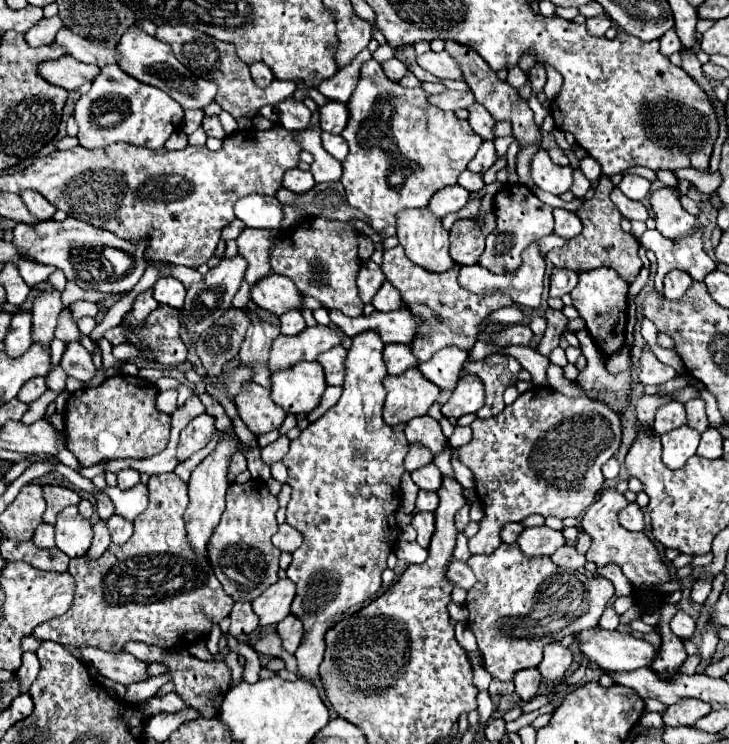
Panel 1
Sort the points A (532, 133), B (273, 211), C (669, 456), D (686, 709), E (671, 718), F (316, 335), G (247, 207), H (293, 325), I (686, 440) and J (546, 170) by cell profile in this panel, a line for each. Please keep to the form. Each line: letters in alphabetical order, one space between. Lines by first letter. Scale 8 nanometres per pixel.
A
B G
C I
D E
F
H
J

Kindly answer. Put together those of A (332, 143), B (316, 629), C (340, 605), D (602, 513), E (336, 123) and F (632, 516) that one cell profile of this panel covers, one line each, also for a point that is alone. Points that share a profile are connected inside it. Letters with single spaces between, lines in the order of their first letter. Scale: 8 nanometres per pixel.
A
B C
D
E
F

